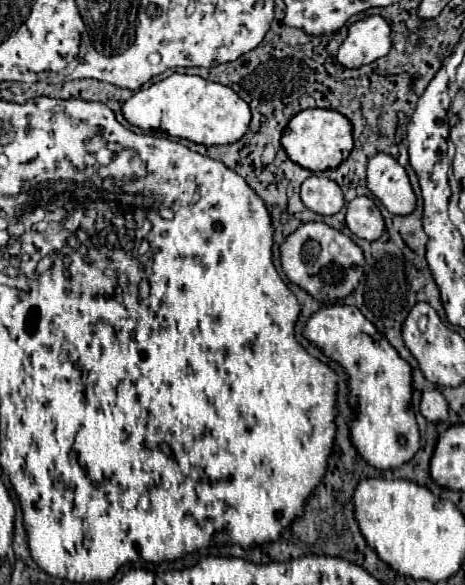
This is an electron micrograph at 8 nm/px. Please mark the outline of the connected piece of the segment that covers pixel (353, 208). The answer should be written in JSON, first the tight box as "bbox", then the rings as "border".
{"bbox":[346,196,384,240],"border":[[[356,196],[348,202],[346,224],[358,238],[364,240],[378,240],[384,232],[384,218],[374,200],[366,196]]]}

